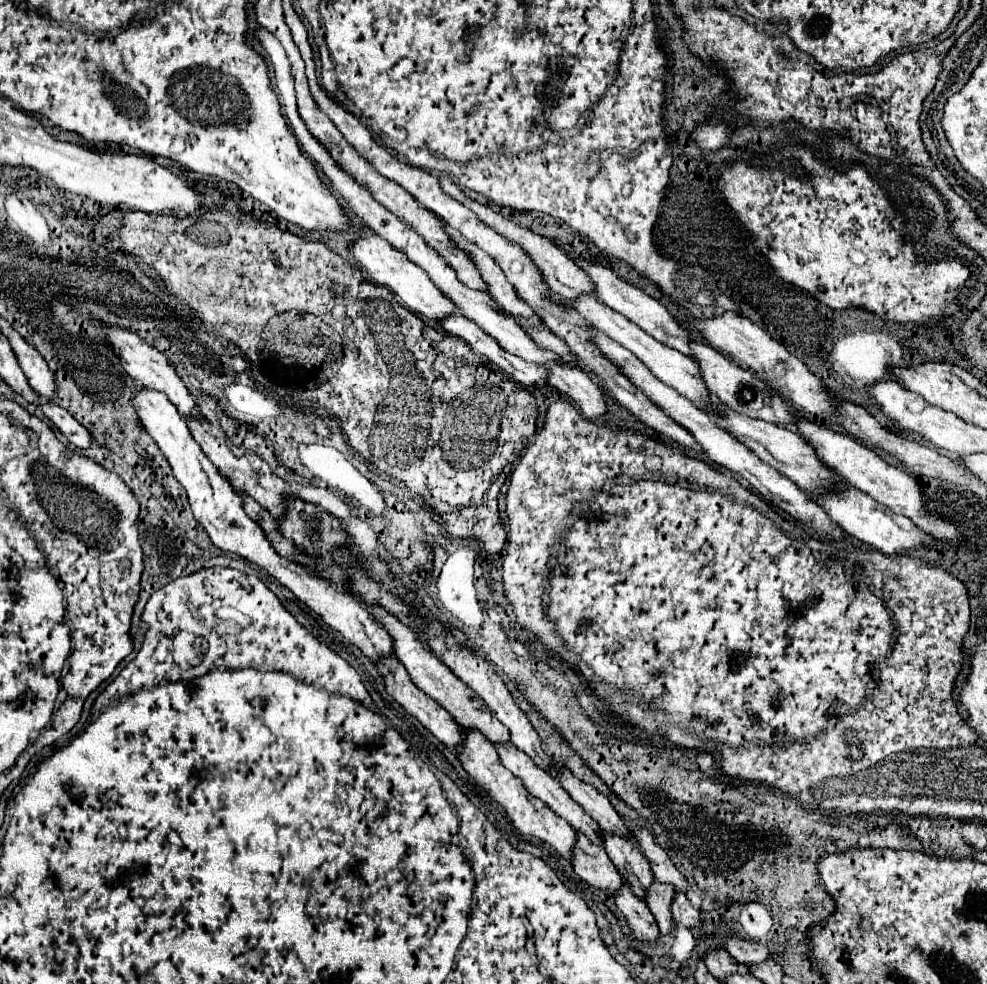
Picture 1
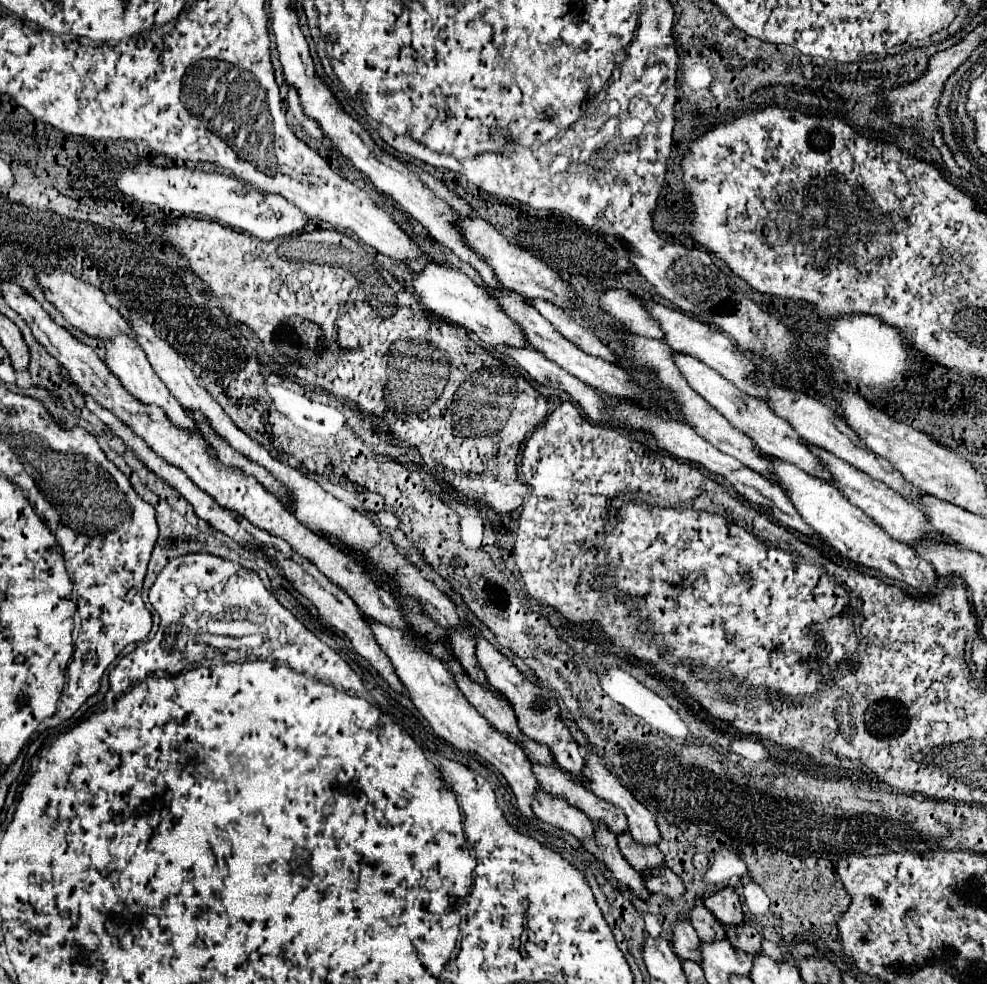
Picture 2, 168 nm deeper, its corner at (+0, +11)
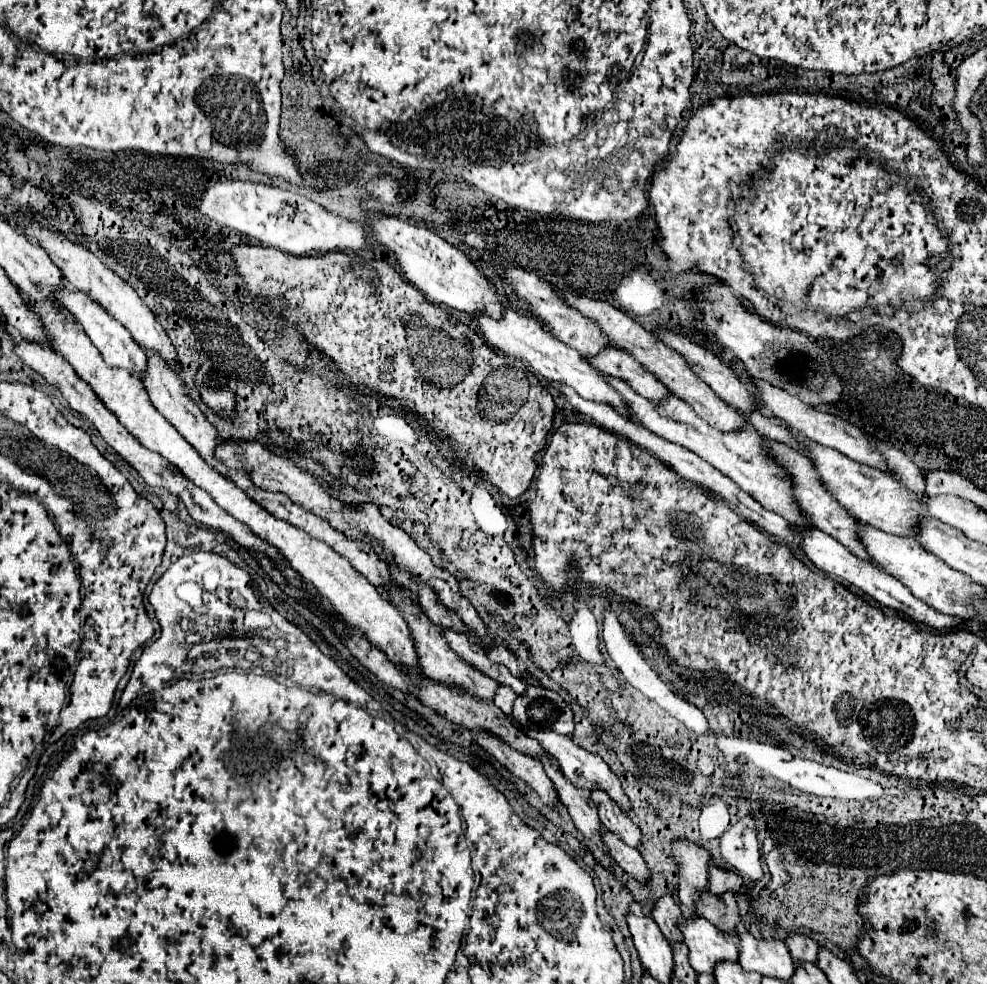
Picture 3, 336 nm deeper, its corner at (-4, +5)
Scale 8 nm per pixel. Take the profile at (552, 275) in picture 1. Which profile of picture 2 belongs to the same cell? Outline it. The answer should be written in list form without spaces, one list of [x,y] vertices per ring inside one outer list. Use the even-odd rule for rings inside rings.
[[[624,288],[620,290],[606,290],[600,294],[602,310],[614,318],[618,324],[630,328],[630,332],[638,332],[638,336],[664,340],[664,332],[658,322],[646,312],[646,308],[632,298],[632,294]]]

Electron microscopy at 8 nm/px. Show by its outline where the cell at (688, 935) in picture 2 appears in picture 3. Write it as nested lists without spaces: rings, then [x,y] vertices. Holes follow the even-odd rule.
[[[662,896],[658,898],[654,912],[652,912],[654,922],[660,926],[662,934],[670,944],[682,942],[682,932],[680,932],[680,922],[684,920],[684,914],[680,906],[674,902],[672,896]]]

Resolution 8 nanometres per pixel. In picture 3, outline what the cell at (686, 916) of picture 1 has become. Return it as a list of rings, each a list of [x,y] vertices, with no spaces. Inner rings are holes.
[[[606,834],[606,844],[610,846],[610,856],[616,860],[616,864],[634,880],[648,884],[650,882],[650,870],[642,858],[642,854],[636,848],[626,846],[622,840],[618,840],[614,834]]]

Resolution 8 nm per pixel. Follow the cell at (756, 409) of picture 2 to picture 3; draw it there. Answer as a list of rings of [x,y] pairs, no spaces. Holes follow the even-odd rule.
[[[788,426],[788,430],[792,432],[792,438],[796,440],[796,444],[810,456],[810,462],[812,462],[814,470],[818,472],[824,488],[828,490],[828,494],[832,498],[836,498],[836,502],[840,506],[844,506],[856,518],[870,522],[872,526],[878,526],[880,530],[886,530],[888,534],[914,536],[914,526],[928,514],[926,514],[926,510],[922,510],[922,506],[918,506],[918,502],[914,502],[914,498],[908,498],[910,494],[902,494],[902,490],[898,490],[898,486],[894,486],[892,478],[886,478],[886,474],[882,474],[880,470],[876,470],[872,466],[854,462],[852,458],[844,456],[842,452],[838,452],[834,448],[820,446],[818,442],[806,438],[804,434],[794,432],[790,426]]]

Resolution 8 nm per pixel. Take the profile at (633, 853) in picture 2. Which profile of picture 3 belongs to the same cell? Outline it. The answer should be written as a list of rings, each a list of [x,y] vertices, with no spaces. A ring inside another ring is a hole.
[[[594,790],[592,802],[596,804],[602,824],[606,826],[608,832],[616,834],[628,846],[634,846],[634,848],[642,846],[642,834],[640,834],[638,826],[634,826],[634,822],[622,810],[618,810],[618,806],[608,798],[606,792]]]

